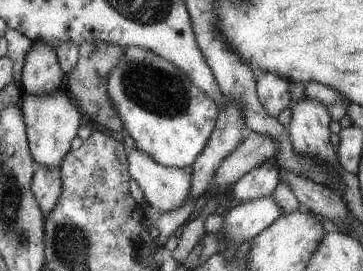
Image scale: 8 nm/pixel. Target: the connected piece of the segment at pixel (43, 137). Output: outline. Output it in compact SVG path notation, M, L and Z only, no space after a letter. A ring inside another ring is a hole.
M62 88L56 92L48 92L44 96L22 93L20 100L24 122L26 123L27 139L33 160L36 165L54 168L70 150L70 142L80 126L81 111L78 110L71 96Z

